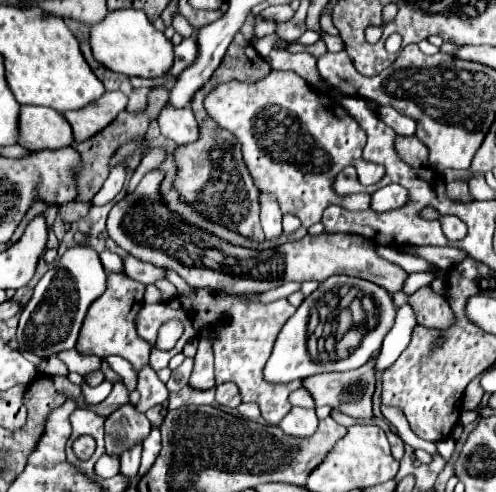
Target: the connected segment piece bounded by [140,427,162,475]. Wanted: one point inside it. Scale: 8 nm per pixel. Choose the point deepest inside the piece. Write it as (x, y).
(151, 447)

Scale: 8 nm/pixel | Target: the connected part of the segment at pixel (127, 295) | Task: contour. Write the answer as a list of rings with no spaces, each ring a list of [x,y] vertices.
[[[124,273],[108,275],[108,289],[104,291],[104,297],[94,301],[92,309],[88,309],[88,317],[84,319],[84,329],[80,329],[80,341],[76,343],[76,349],[82,355],[96,355],[102,359],[120,355],[128,359],[136,371],[142,371],[146,365],[150,365],[152,345],[148,345],[148,341],[144,341],[136,331],[136,315],[144,303],[142,297],[144,285],[140,281],[134,281]]]

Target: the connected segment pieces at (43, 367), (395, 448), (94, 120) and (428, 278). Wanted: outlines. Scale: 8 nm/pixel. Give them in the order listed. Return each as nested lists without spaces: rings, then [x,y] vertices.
[[[58,357],[52,359],[42,359],[42,363],[38,365],[40,373],[58,373],[58,375],[68,375],[68,367],[64,367],[64,363]]]
[[[388,429],[386,431],[388,433],[388,437],[390,437],[390,445],[392,445],[392,455],[400,461],[402,459],[402,455],[404,455],[404,441],[392,431],[392,429]]]
[[[106,91],[106,95],[88,109],[78,109],[72,113],[64,113],[66,121],[70,121],[74,129],[74,139],[78,143],[94,137],[102,129],[106,129],[118,113],[122,113],[128,105],[128,97],[120,91]]]
[[[438,271],[438,273],[410,273],[406,283],[404,283],[404,293],[414,293],[416,289],[430,285],[434,279],[444,279],[446,281],[446,271]]]

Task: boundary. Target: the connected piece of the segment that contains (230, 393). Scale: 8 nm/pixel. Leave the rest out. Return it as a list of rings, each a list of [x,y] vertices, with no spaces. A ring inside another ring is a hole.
[[[222,383],[216,387],[216,401],[226,407],[238,407],[240,405],[240,393],[234,383]]]

